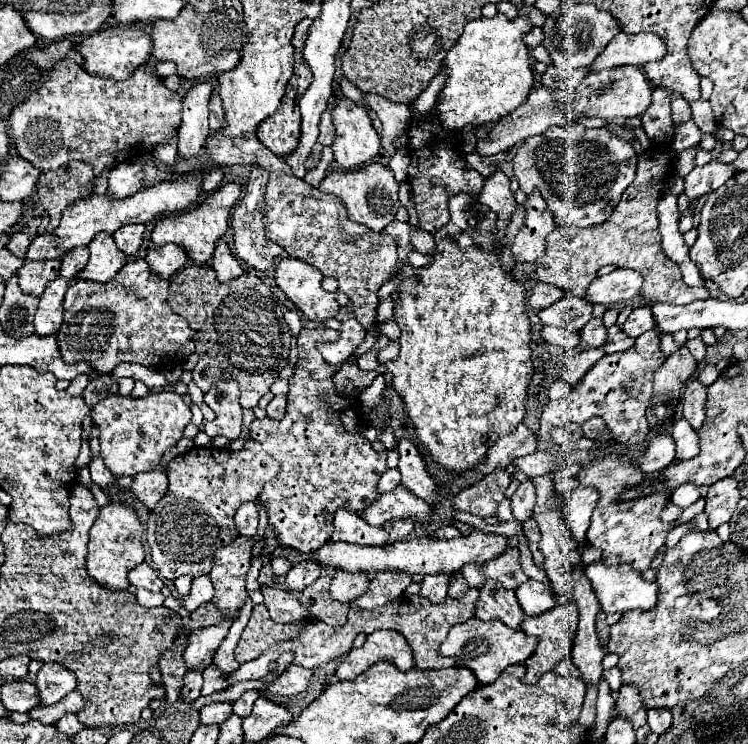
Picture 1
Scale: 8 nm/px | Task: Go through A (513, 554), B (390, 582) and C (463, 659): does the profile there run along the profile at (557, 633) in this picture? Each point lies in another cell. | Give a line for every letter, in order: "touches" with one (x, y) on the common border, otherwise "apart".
A: apart
B: apart
C: touches (536, 645)

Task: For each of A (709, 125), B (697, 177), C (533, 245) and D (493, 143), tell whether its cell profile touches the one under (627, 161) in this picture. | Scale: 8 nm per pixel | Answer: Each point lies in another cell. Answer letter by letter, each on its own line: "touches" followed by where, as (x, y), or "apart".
A: apart
B: apart
C: touches (546, 203)
D: touches (538, 133)

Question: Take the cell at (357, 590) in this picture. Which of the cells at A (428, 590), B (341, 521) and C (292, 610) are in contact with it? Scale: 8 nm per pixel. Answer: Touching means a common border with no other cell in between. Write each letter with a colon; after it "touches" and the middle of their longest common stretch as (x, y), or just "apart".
A: apart
B: apart
C: apart

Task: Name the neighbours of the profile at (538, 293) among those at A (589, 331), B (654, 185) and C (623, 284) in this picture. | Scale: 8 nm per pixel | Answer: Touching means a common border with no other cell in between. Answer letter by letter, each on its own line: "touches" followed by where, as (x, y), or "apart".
A: apart
B: touches (553, 284)
C: apart

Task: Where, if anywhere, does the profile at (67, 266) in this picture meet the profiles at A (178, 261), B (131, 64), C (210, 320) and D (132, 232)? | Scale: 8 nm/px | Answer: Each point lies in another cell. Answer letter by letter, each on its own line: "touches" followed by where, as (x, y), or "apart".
A: apart
B: apart
C: apart
D: apart

